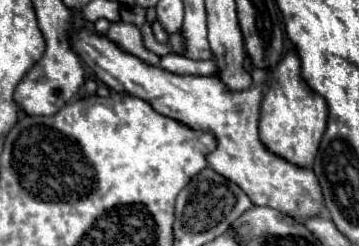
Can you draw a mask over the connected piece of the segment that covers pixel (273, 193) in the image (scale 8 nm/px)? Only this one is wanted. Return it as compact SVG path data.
M85 29L71 35L71 47L113 91L141 97L149 101L159 113L173 117L193 129L213 131L217 135L219 145L213 153L209 153L209 165L223 177L229 177L229 181L237 183L255 205L277 209L297 221L321 215L323 193L315 173L311 169L295 167L285 159L269 153L259 141L257 121L267 77L265 71L253 69L251 89L241 93L229 93L217 77L167 73L161 67L145 65L141 59L117 49L117 45L111 43L105 35L89 33Z

